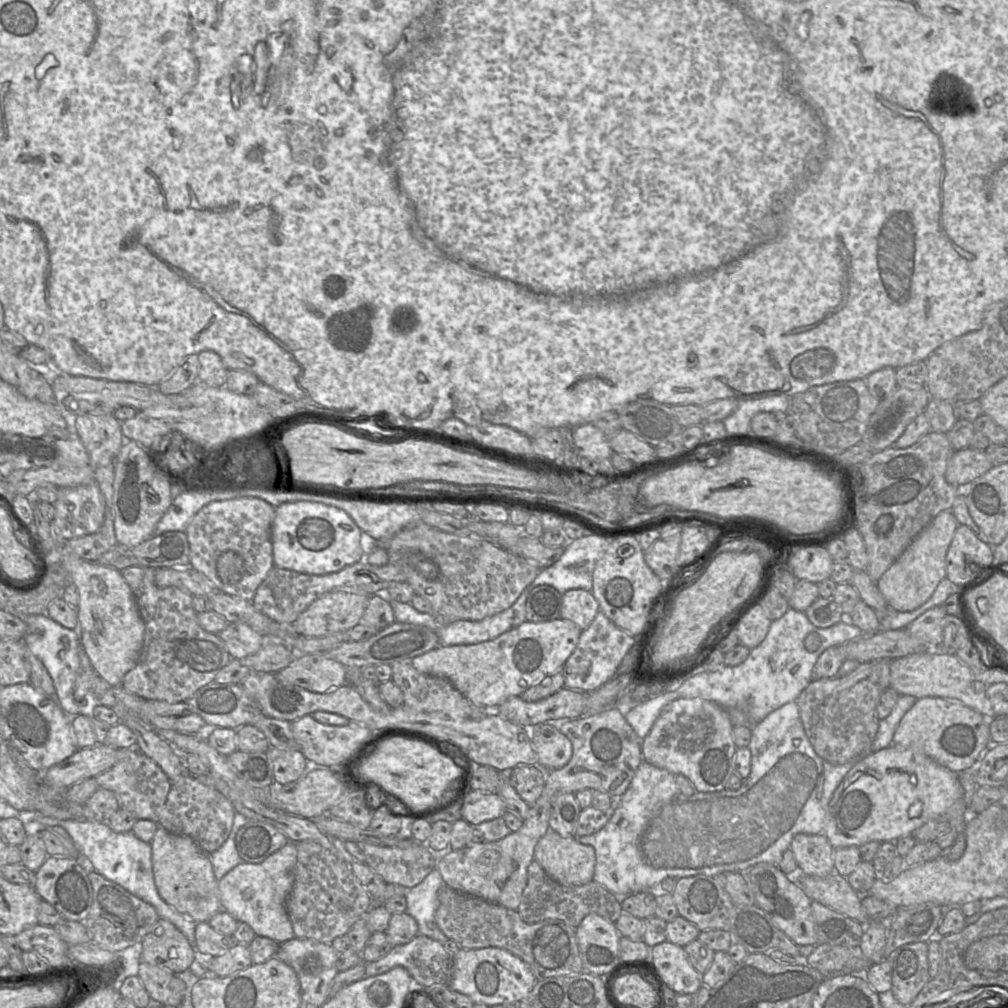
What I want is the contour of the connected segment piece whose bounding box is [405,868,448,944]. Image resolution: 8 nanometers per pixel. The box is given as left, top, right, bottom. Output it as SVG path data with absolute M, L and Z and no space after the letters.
M434 868L419 884L411 887L406 897L408 914L418 923L419 934L438 940L442 944L447 936L438 928L435 922L435 912L438 908L438 890L446 885L437 868Z

